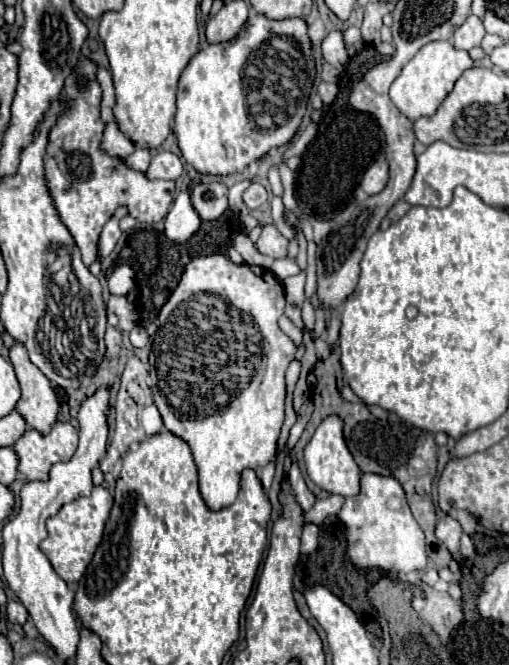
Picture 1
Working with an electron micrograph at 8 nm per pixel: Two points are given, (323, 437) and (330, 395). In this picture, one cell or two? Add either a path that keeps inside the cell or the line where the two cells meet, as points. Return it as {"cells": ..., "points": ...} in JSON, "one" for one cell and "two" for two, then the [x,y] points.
{"cells":"two","points":[[316,429],[324,418],[331,415],[341,416],[341,419],[344,421],[343,431],[346,444],[356,464],[360,467],[361,473]]}

